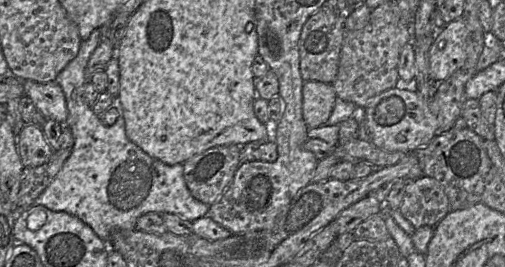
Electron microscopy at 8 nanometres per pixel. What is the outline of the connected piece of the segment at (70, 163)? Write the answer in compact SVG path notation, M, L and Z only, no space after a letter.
M99 29L94 30L87 40L81 40L77 56L66 65L55 80L65 94L68 117L64 125L69 127L72 132L74 146L55 178L34 203L43 205L51 211L63 211L79 218L91 227L107 245L113 231L134 230L137 219L149 212L173 213L190 222L205 217L210 205L196 200L189 192L184 179L183 164L167 165L150 157L127 138L123 115L119 116L113 125L105 126L93 108L86 102L83 93L84 84L88 81L86 67L92 53L101 41L102 35Z

